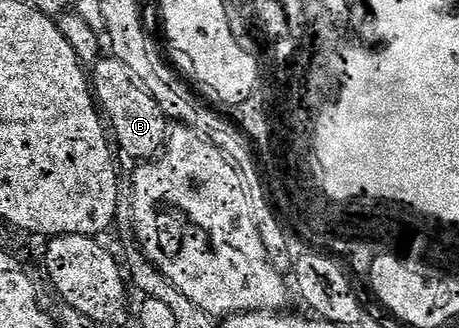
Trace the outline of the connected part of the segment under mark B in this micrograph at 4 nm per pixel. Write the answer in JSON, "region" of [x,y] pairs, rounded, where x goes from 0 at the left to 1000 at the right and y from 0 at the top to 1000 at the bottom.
{"region":[[[246,171],[216,177],[200,204],[200,274],[244,399],[255,454],[259,445],[279,479],[301,482],[292,488],[333,488],[353,466],[366,418],[362,348],[349,317],[331,305],[331,280],[322,280],[322,268],[305,256],[296,220],[288,220],[288,207],[270,195],[270,183]]]}

